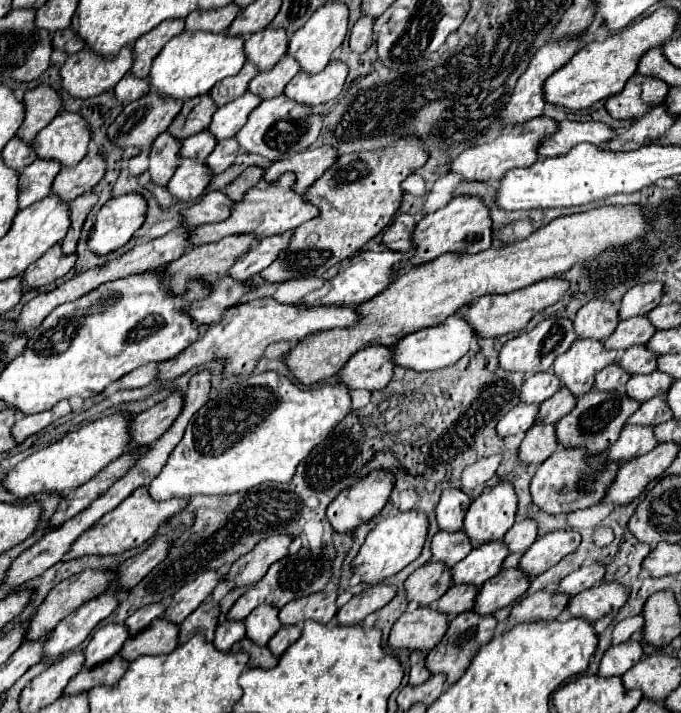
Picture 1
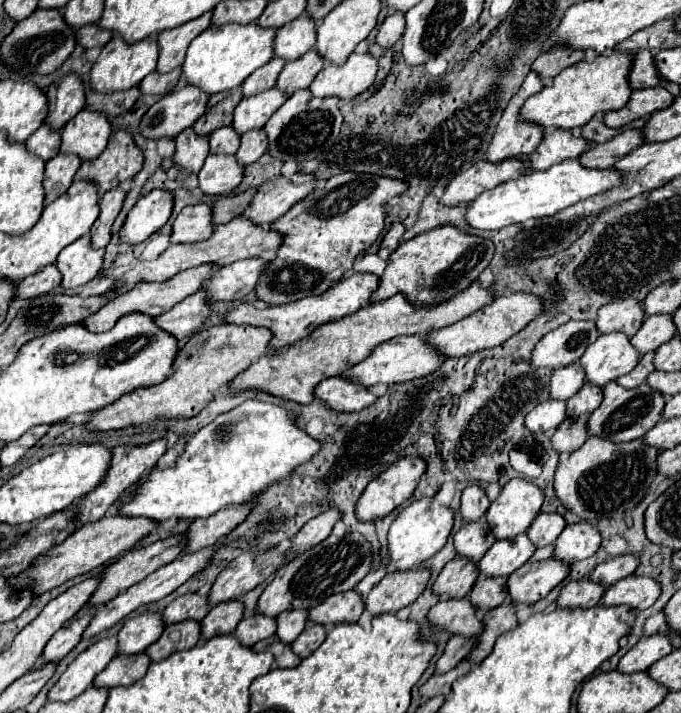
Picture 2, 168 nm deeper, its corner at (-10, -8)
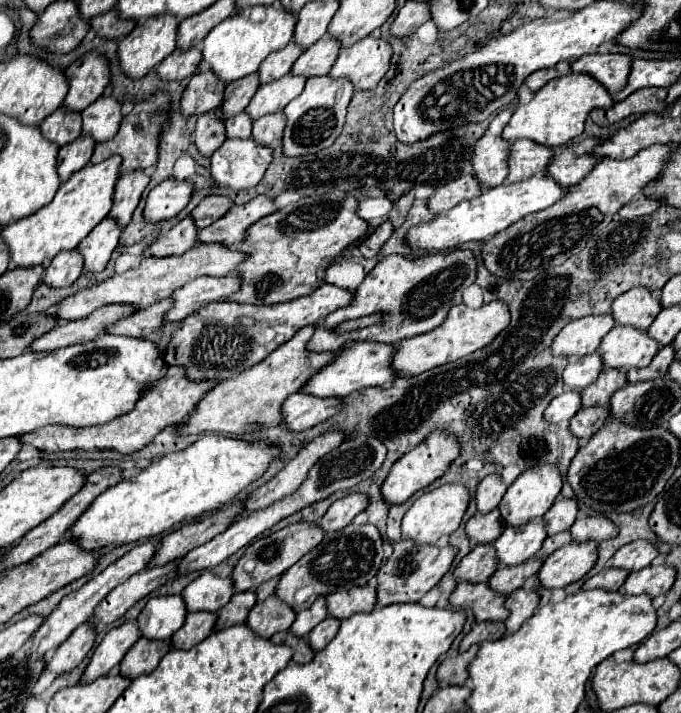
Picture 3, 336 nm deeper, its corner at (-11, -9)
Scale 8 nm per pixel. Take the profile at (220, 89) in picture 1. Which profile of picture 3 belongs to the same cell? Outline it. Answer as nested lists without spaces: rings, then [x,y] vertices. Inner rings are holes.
[[[295,43],[287,45],[287,49],[283,49],[279,53],[271,53],[271,57],[267,57],[267,61],[263,61],[263,65],[259,67],[261,85],[271,83],[271,81],[287,75],[299,55],[301,55],[301,49]]]

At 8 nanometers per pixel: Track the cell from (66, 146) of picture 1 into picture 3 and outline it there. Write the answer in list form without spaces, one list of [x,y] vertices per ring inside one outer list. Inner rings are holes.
[[[101,95],[87,109],[83,109],[81,117],[83,117],[81,135],[93,137],[95,143],[109,141],[117,133],[119,123],[123,119],[119,101],[115,101],[113,97],[107,97],[107,95]]]

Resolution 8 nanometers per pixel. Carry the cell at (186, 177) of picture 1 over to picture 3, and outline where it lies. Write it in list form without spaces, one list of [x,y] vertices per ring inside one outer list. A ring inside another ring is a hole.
[[[227,139],[211,157],[211,177],[229,189],[255,187],[271,163],[271,147],[255,145],[251,139]]]

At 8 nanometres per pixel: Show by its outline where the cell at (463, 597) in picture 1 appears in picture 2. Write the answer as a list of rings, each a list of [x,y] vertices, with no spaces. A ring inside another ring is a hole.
[[[480,576],[474,584],[474,590],[468,594],[470,602],[480,610],[490,610],[490,608],[496,608],[500,606],[508,592],[506,592],[506,576],[502,578],[488,578],[488,576]]]

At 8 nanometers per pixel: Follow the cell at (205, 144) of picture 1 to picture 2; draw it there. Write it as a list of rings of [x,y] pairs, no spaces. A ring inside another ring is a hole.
[[[222,126],[210,134],[210,154],[236,154],[240,144],[240,134],[234,132],[234,126]]]

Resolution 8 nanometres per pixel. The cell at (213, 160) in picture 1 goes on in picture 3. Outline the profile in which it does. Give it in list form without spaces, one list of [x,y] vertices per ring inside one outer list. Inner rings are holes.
[[[273,113],[267,117],[261,117],[253,123],[253,141],[257,145],[269,147],[271,143],[279,141],[279,135],[283,133],[283,113]]]

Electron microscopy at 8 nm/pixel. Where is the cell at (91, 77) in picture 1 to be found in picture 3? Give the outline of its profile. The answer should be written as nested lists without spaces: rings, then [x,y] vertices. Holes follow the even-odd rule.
[[[155,17],[155,21],[143,21],[125,39],[119,41],[117,59],[121,71],[129,79],[141,79],[153,67],[157,67],[175,49],[177,21],[171,17]]]

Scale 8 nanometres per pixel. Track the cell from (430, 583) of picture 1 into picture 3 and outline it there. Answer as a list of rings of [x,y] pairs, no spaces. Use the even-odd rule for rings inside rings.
[[[475,545],[455,567],[453,577],[457,581],[469,583],[487,583],[489,577],[495,573],[495,547],[493,545]]]

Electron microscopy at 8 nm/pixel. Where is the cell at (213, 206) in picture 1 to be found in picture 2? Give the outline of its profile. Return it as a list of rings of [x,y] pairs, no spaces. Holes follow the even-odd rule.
[[[204,202],[186,206],[174,220],[170,242],[172,244],[192,244],[208,240],[212,234],[212,208]]]

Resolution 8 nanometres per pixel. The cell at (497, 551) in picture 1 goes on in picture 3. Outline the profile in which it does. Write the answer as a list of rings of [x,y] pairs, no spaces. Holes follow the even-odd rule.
[[[535,519],[517,529],[507,527],[493,543],[499,565],[521,565],[531,559],[543,545],[547,533],[541,519]]]

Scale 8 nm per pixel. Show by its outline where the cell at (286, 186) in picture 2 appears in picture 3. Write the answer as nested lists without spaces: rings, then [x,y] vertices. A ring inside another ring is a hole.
[[[259,195],[239,207],[233,205],[227,215],[223,215],[219,221],[215,221],[213,225],[199,231],[199,241],[201,243],[215,241],[215,243],[223,243],[233,249],[243,243],[243,239],[253,223],[275,213],[277,209],[279,207],[275,205],[275,201],[267,195]]]

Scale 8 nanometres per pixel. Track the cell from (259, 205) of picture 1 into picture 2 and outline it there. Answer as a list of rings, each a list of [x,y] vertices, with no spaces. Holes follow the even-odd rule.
[[[238,216],[238,218],[234,218],[228,224],[216,226],[212,236],[208,240],[204,240],[204,242],[172,244],[156,260],[138,262],[122,278],[114,280],[108,290],[110,292],[118,292],[118,290],[124,290],[124,288],[132,288],[138,282],[166,282],[172,276],[176,276],[176,274],[180,274],[180,272],[184,272],[188,268],[200,266],[200,264],[226,266],[226,264],[232,264],[236,260],[242,260],[242,258],[268,258],[268,256],[274,256],[278,252],[278,246],[282,244],[282,236],[278,232],[274,232],[274,230],[268,230],[268,228],[270,226],[254,226],[250,220]]]

